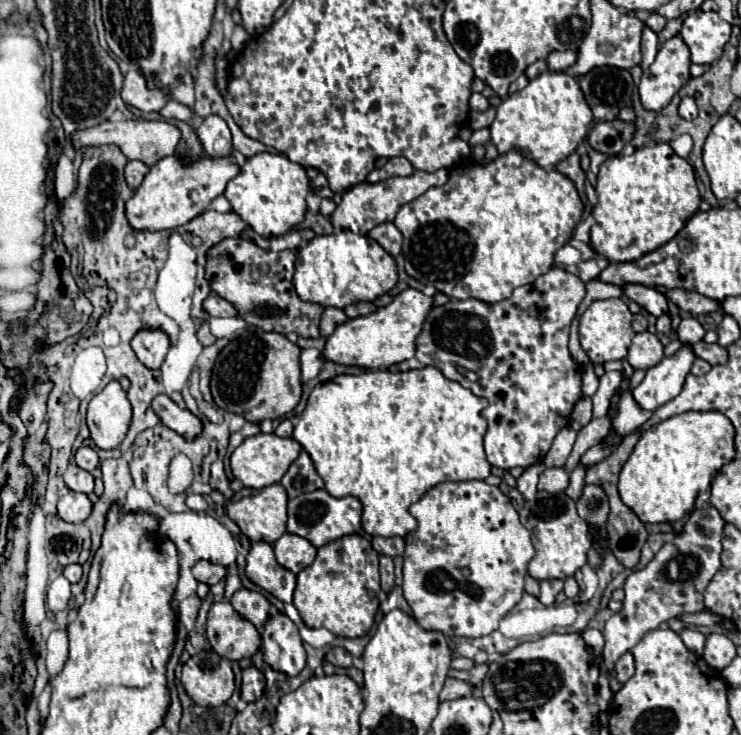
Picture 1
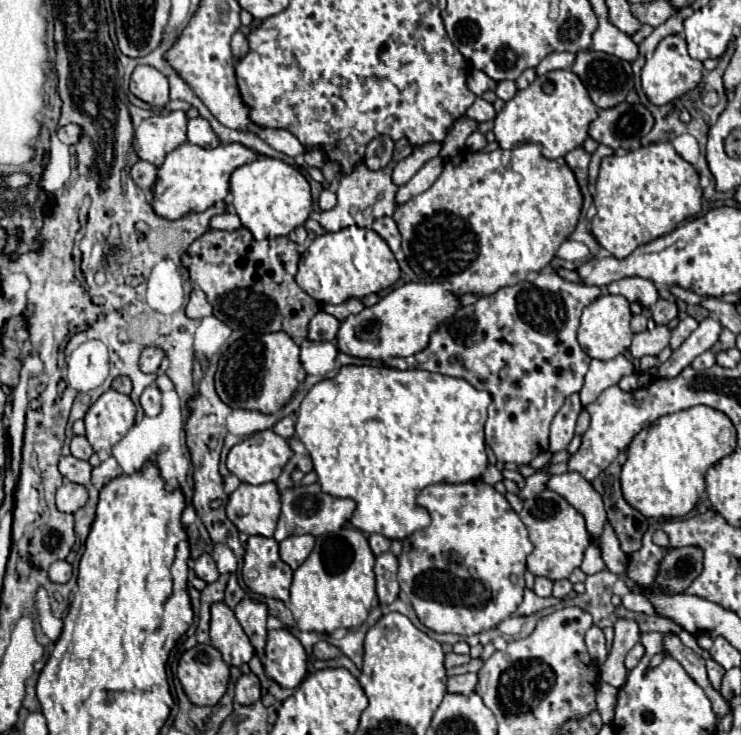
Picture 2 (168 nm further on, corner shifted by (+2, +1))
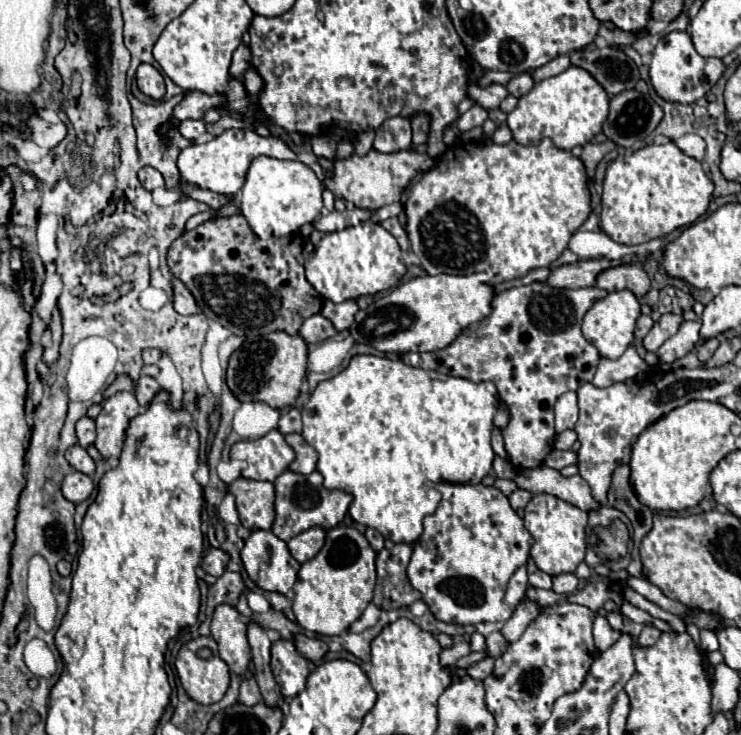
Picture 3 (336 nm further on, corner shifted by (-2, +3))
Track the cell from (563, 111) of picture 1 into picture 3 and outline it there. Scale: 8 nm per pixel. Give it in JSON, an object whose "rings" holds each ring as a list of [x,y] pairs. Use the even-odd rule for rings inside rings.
{"rings":[[[571,65],[567,71],[537,83],[527,95],[523,95],[515,111],[507,115],[507,125],[513,131],[513,139],[521,145],[537,145],[543,137],[549,137],[559,149],[573,149],[577,145],[591,143],[591,139],[601,133],[607,113],[607,91],[591,77],[589,71]]]}

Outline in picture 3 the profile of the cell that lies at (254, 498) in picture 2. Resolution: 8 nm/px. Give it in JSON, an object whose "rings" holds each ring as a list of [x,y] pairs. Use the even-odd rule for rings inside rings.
{"rings":[[[239,477],[229,485],[229,493],[235,497],[239,521],[245,529],[269,529],[275,519],[275,489],[269,481],[253,481]]]}

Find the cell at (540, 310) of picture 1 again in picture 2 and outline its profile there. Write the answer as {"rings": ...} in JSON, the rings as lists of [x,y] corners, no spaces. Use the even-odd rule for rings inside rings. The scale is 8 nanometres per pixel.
{"rings":[[[541,271],[519,285],[503,287],[491,297],[481,297],[473,305],[461,307],[431,333],[429,345],[411,357],[411,367],[459,377],[469,381],[475,389],[491,393],[493,403],[489,405],[489,419],[485,423],[485,441],[497,461],[527,465],[549,449],[549,425],[553,417],[563,407],[565,399],[583,387],[591,357],[587,357],[577,343],[577,327],[581,311],[599,295],[599,287],[565,281],[557,271]],[[469,349],[473,349],[477,363],[469,361]]]}

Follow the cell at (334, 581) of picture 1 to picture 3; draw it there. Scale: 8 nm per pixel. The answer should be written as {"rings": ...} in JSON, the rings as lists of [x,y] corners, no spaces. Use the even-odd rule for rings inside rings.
{"rings":[[[333,527],[327,531],[323,549],[301,565],[293,587],[293,613],[305,631],[317,635],[341,635],[371,603],[375,587],[375,551],[355,527]]]}

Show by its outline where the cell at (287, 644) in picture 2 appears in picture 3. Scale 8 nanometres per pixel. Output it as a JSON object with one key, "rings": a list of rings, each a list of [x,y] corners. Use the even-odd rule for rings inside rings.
{"rings":[[[279,639],[271,647],[271,667],[283,697],[295,697],[297,693],[303,691],[309,675],[309,667],[307,667],[307,659],[303,659],[297,653],[291,641]]]}

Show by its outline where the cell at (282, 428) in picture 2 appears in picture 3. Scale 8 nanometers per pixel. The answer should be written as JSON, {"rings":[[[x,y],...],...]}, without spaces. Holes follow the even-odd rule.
{"rings":[[[293,407],[289,411],[285,411],[279,419],[279,431],[283,435],[287,433],[301,433],[301,413]]]}

